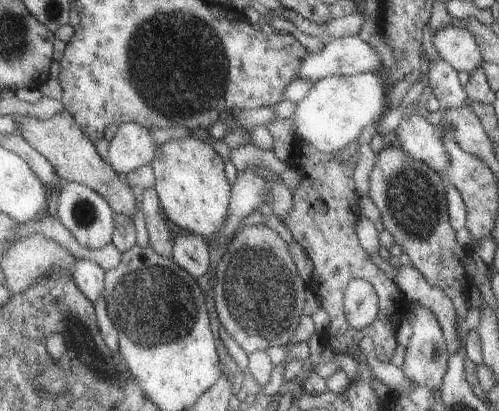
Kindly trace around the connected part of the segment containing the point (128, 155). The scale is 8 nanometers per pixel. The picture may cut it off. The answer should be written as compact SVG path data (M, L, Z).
M136 122L120 123L109 140L104 158L114 172L123 176L127 172L148 164L154 159L154 142L146 127Z

